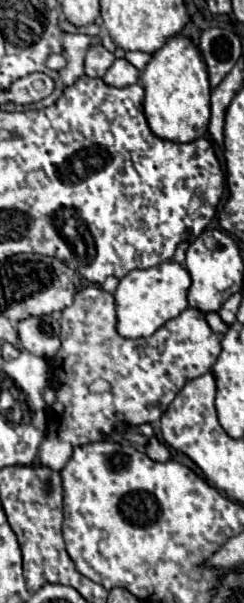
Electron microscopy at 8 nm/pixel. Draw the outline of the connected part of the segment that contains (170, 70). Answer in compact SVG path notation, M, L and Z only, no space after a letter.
M175 35L155 51L141 73L141 85L145 89L145 117L157 137L187 143L207 133L211 87L205 61L191 39Z

